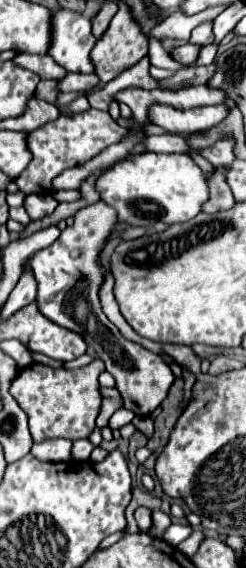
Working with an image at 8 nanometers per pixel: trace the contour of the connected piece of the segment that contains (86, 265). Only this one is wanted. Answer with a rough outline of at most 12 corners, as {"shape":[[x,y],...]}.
{"shape":[[109,204],[33,254],[37,308],[81,334],[123,406],[149,416],[175,376],[101,310]]}

